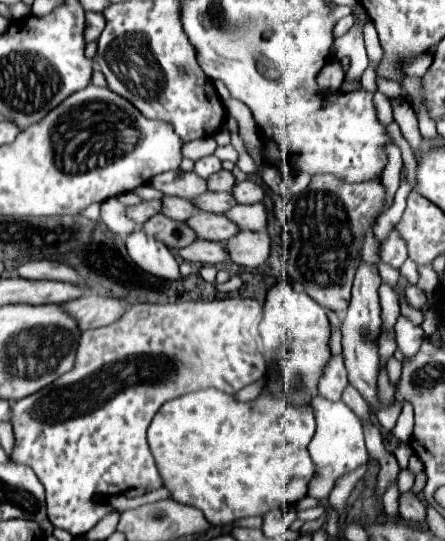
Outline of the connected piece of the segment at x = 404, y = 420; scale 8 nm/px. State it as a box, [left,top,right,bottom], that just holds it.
[391,403,414,446]

